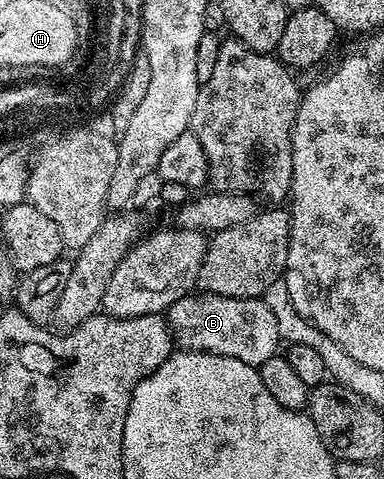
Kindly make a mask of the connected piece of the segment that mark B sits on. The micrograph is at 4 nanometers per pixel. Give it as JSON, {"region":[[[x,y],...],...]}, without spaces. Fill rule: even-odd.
{"region":[[[188,294],[167,308],[165,319],[172,341],[184,352],[208,352],[258,366],[281,348],[277,318],[273,318],[273,310],[263,298]]]}

